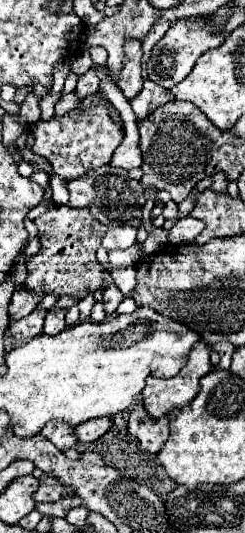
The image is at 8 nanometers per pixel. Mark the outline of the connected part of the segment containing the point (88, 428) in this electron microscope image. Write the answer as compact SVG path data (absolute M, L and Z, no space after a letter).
M98 417L98 419L90 419L90 421L82 423L82 425L76 425L74 435L76 435L78 441L90 443L90 441L96 441L98 437L102 437L110 427L112 427L110 417Z

